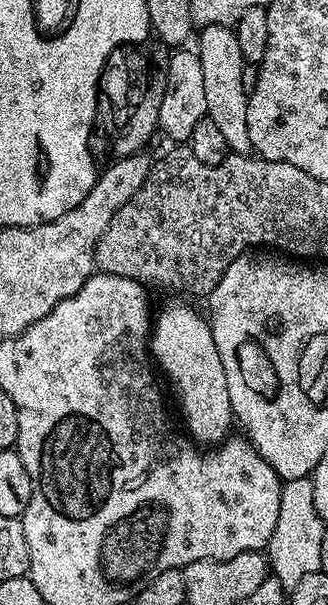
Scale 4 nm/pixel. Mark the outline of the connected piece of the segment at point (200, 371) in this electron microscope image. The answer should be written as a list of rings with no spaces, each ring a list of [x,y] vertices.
[[[172,303],[164,307],[155,316],[150,332],[150,355],[162,370],[168,374],[176,395],[180,398],[180,411],[184,414],[187,434],[200,445],[219,445],[229,438],[231,427],[234,427],[234,416],[230,405],[230,389],[226,389],[226,373],[222,373],[222,357],[214,345],[211,322],[192,307],[183,307]]]

